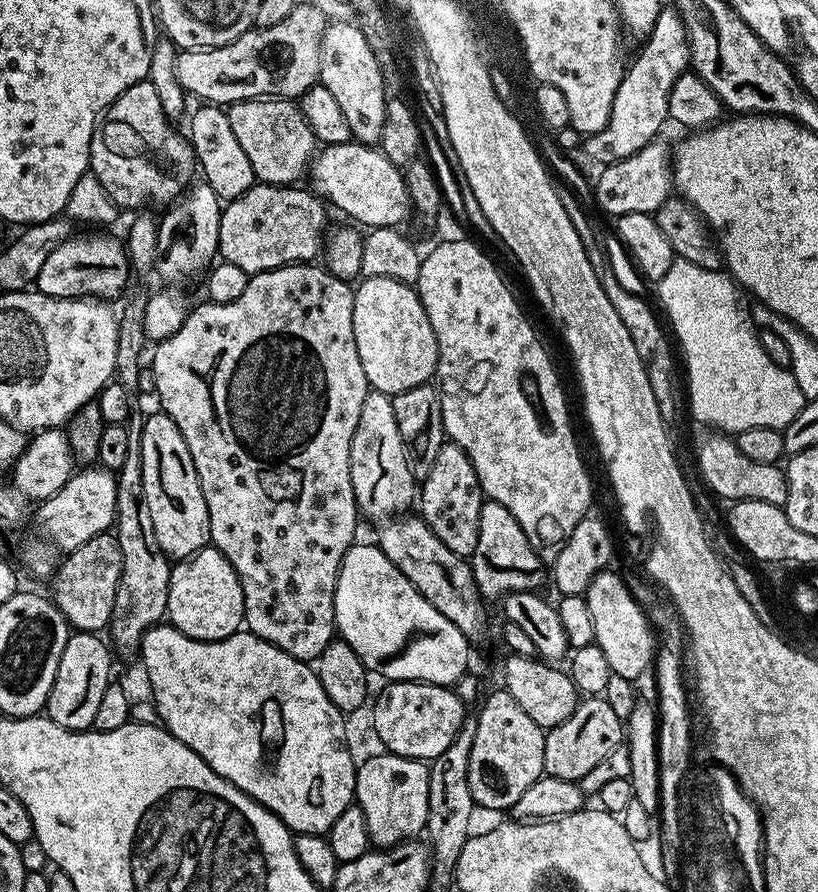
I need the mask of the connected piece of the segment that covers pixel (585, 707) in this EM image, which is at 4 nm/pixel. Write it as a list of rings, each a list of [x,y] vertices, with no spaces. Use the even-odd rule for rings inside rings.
[[[584,698],[577,703],[576,713],[566,722],[558,722],[558,726],[547,729],[544,733],[544,753],[542,754],[542,766],[544,775],[554,778],[566,778],[579,782],[602,762],[602,758],[617,755],[616,748],[625,743],[625,721],[614,714],[610,702],[602,698]]]

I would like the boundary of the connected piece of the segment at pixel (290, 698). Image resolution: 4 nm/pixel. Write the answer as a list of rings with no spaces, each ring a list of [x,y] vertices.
[[[167,622],[155,624],[142,638],[140,643],[139,659],[144,659],[144,672],[148,675],[148,684],[152,687],[152,700],[156,703],[156,712],[160,715],[159,723],[167,728],[168,732],[178,738],[214,774],[218,774],[226,782],[238,786],[238,790],[245,792],[252,800],[257,800],[266,810],[270,810],[277,816],[286,827],[293,833],[318,832],[327,833],[334,826],[334,818],[342,814],[348,805],[353,803],[356,795],[356,769],[357,761],[352,761],[352,752],[348,749],[348,732],[344,729],[345,713],[340,712],[330,698],[326,698],[326,690],[322,690],[322,682],[318,682],[315,671],[305,661],[294,658],[282,650],[278,650],[270,642],[258,638],[254,633],[247,630],[235,632],[233,636],[225,640],[192,640],[183,636],[177,628],[173,628]]]

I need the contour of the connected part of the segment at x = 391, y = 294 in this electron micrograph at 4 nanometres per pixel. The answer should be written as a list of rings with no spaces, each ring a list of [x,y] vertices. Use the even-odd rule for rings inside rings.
[[[364,278],[355,285],[352,297],[354,346],[358,346],[358,359],[362,361],[362,370],[366,370],[369,389],[394,397],[402,394],[402,390],[414,390],[414,386],[429,383],[435,377],[436,359],[440,357],[440,351],[436,345],[434,330],[430,326],[430,318],[415,287],[396,282],[394,278]]]

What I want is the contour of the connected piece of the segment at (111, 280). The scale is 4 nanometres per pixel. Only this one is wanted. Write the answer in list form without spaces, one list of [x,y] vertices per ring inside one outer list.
[[[71,236],[46,258],[36,279],[37,291],[64,299],[97,298],[112,300],[127,289],[130,282],[129,260],[125,245],[110,237]]]

